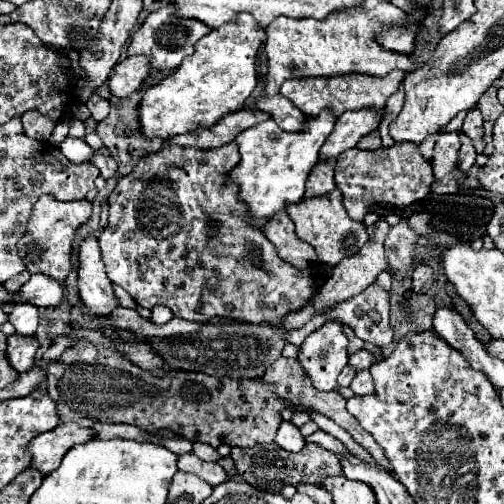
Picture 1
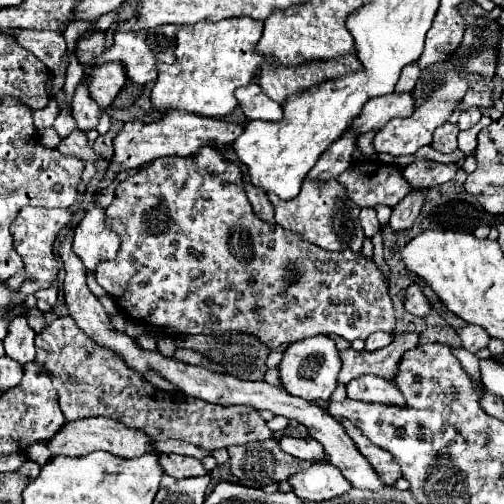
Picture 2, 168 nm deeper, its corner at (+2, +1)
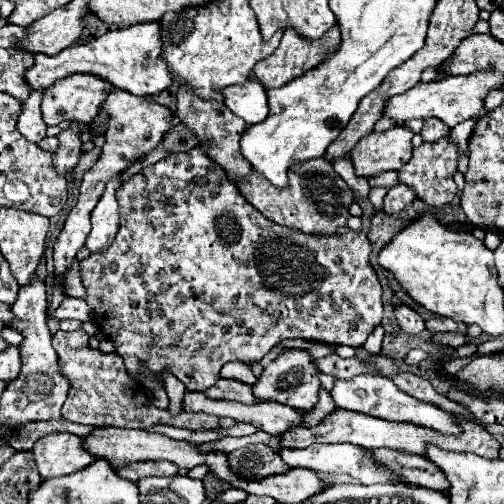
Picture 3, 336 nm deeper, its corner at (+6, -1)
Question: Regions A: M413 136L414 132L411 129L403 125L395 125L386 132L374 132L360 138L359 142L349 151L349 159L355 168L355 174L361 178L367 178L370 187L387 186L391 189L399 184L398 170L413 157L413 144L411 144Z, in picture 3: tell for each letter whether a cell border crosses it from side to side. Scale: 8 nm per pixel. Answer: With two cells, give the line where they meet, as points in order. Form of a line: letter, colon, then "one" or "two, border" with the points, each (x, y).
A: two, border (397, 170), (388, 169), (381, 171), (367, 179)

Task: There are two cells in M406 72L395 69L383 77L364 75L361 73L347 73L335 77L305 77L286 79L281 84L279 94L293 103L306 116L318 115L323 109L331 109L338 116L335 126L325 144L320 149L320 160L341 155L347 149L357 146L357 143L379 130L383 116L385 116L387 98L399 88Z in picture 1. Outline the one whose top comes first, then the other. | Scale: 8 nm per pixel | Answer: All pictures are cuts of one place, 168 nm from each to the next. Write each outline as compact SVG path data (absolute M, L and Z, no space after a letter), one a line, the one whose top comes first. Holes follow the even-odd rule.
M395 69L383 77L364 75L361 73L347 73L335 77L305 77L286 79L281 84L279 94L293 103L306 116L318 115L323 109L331 109L335 116L344 111L359 110L365 107L384 108L387 98L399 88L406 72Z
M365 107L359 110L344 111L342 115L338 115L333 131L320 149L320 160L336 158L347 149L356 147L365 135L379 130L385 113L384 108Z

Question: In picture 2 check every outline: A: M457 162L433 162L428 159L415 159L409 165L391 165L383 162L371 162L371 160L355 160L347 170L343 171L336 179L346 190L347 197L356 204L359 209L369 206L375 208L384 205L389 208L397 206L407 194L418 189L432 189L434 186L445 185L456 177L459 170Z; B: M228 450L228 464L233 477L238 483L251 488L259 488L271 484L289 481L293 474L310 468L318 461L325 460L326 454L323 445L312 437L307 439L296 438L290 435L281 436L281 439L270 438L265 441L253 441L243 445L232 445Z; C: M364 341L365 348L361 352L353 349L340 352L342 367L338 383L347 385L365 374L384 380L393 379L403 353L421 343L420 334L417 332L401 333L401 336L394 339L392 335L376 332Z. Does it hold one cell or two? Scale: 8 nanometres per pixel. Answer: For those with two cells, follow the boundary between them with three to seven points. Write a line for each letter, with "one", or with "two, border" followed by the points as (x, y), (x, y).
A: two, border (402, 166), (401, 171), (405, 179), (414, 189)
B: two, border (278, 439), (279, 446), (286, 453), (290, 453), (301, 460), (316, 461)
C: two, border (394, 339), (381, 349), (374, 351), (364, 350)

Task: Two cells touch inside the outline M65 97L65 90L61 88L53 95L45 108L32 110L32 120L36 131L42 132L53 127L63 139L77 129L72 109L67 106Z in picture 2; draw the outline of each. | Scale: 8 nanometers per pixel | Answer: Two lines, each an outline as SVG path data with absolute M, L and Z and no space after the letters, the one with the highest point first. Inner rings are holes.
M61 88L59 92L53 95L57 99L58 106L60 107L57 117L55 117L53 128L59 134L61 139L67 138L73 130L77 129L75 118L72 114L72 109L67 106L65 102L65 90Z
M52 97L45 108L32 110L32 120L36 131L42 132L42 130L52 128L59 109L57 99Z

